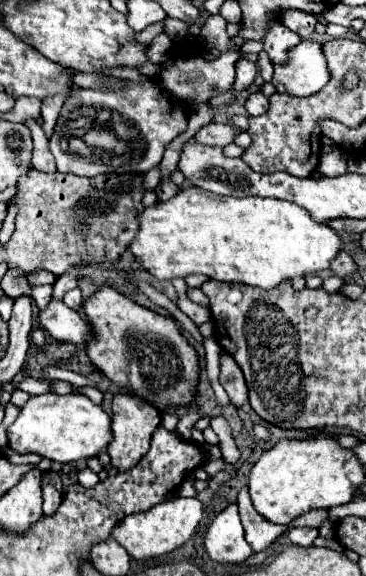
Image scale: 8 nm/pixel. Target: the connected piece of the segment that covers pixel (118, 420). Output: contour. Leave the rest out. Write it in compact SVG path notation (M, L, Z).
M116 393L112 401L112 433L114 441L108 445L108 455L112 457L112 467L118 471L128 471L134 467L150 449L150 439L154 431L160 427L162 417L160 411L156 411L152 405L146 405L142 399L136 399L134 395Z

